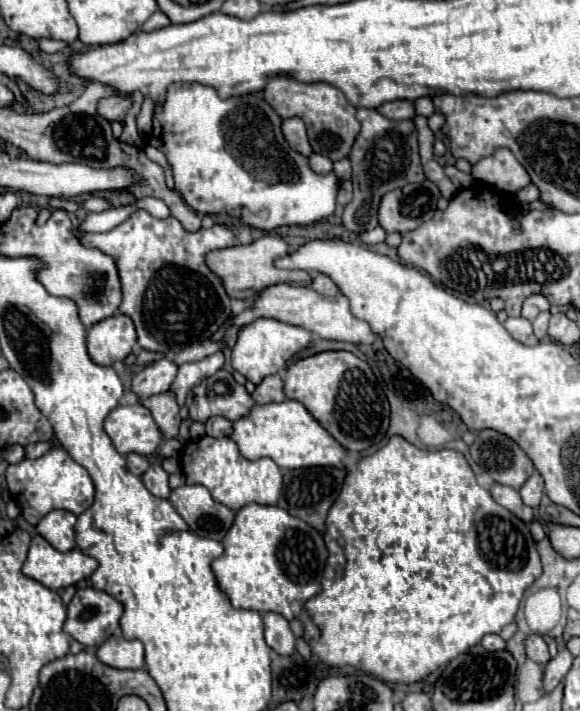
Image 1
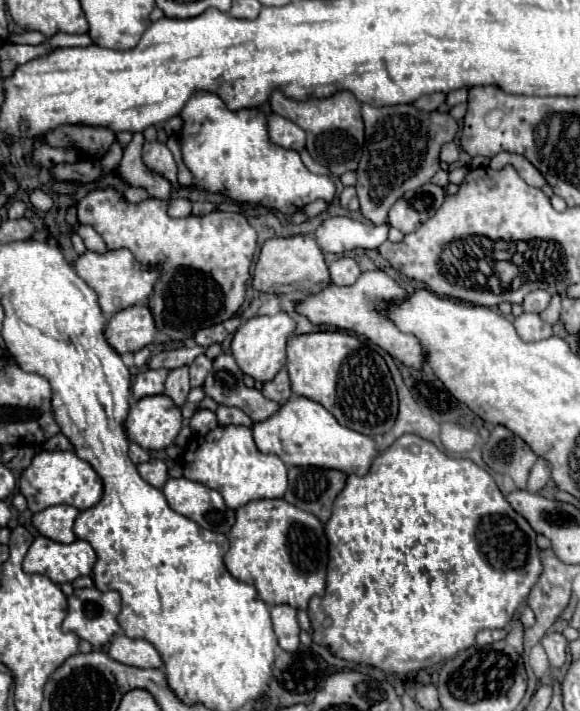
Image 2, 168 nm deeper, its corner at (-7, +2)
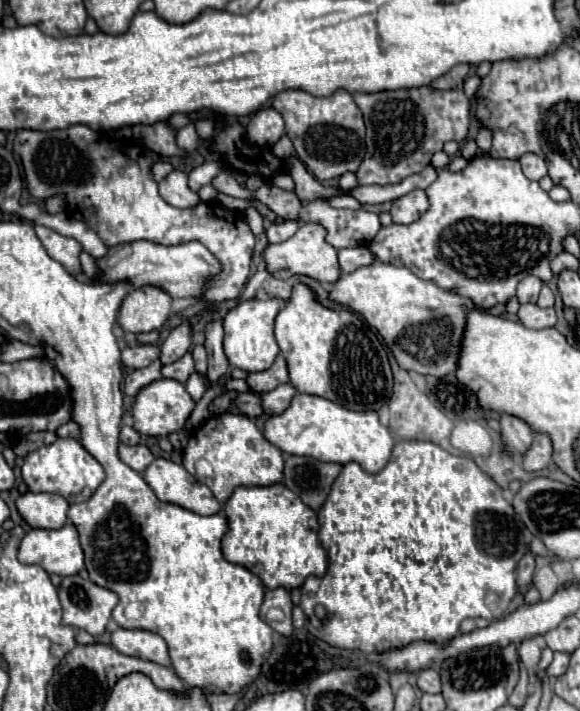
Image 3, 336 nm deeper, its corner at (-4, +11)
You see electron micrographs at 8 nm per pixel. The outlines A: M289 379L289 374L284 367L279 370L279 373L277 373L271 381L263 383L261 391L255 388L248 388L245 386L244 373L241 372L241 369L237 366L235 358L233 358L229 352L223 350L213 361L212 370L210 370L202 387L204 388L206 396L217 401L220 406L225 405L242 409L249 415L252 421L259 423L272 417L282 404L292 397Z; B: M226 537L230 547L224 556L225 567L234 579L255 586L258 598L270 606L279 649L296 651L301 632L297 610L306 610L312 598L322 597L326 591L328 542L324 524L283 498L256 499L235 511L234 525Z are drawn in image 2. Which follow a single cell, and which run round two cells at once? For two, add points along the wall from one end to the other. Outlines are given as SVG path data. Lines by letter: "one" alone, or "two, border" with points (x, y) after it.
A: two, border (259, 391), (271, 400), (282, 403)
B: two, border (270, 606), (272, 604), (285, 603), (290, 604), (296, 610)

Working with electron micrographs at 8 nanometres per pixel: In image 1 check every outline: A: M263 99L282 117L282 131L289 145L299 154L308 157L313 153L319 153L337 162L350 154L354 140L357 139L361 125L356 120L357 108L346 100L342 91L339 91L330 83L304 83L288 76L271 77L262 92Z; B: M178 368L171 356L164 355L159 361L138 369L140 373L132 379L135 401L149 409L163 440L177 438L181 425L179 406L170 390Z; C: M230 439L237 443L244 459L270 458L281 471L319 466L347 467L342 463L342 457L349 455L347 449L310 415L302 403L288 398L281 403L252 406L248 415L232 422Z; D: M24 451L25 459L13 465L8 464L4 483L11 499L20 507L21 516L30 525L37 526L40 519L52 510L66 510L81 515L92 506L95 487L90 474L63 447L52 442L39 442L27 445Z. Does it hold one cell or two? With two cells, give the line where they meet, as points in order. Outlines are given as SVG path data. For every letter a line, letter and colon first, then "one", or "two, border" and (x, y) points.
A: two, border (283, 120), (291, 116), (297, 116), (305, 124), (307, 137), (313, 152)
B: two, border (169, 390), (144, 398), (136, 398)
C: one
D: two, border (54, 445), (37, 458), (26, 458)

